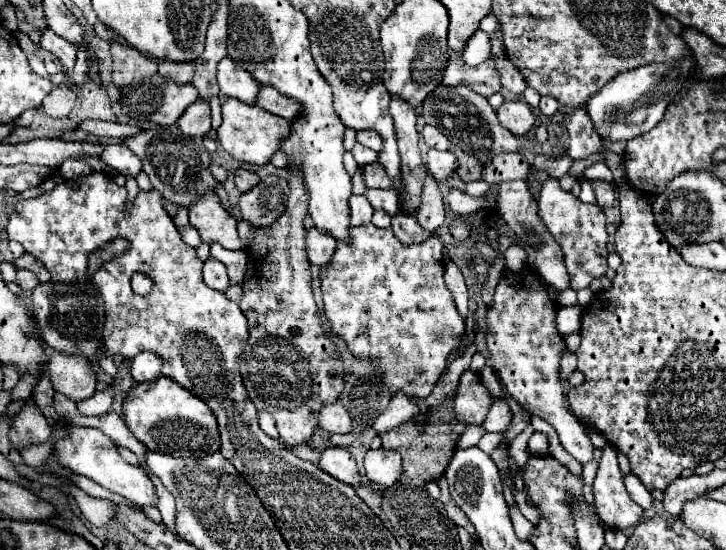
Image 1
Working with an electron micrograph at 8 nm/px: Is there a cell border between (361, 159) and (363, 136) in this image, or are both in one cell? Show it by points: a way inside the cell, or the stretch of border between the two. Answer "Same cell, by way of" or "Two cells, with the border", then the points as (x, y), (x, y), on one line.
Two cells, with the border (357, 142), (360, 143), (360, 145), (365, 145), (366, 147), (373, 149), (374, 151), (376, 151), (378, 155)

